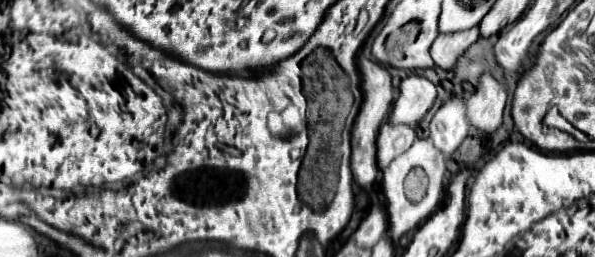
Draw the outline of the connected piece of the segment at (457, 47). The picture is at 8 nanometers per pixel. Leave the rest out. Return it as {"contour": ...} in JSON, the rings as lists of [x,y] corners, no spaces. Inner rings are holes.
{"contour":[[[479,25],[467,29],[467,31],[455,31],[455,33],[441,33],[433,47],[431,57],[437,67],[441,69],[453,69],[457,57],[479,37]]]}

